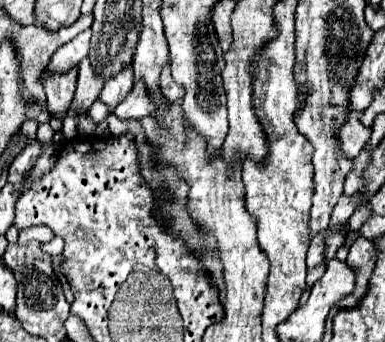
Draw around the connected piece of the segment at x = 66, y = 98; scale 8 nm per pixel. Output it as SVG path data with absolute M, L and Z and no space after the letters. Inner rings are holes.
M71 69L65 75L49 75L47 71L41 75L45 93L47 93L47 105L49 113L55 115L55 119L63 121L65 113L71 105L73 93L75 93L75 81L77 81L77 69Z

